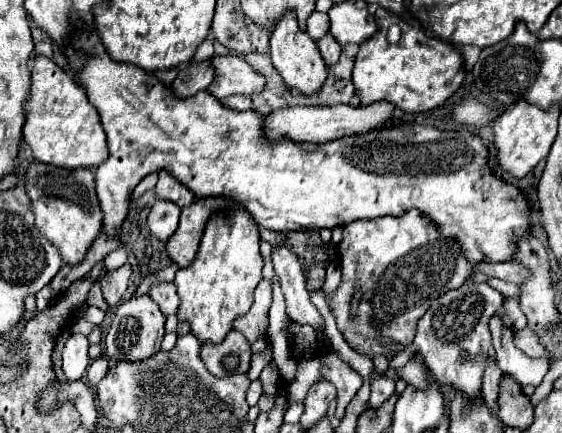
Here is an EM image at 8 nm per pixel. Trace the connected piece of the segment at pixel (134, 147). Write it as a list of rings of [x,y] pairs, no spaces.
[[[77,30],[71,38],[71,44],[65,48],[65,56],[69,66],[79,72],[79,82],[85,86],[89,102],[97,108],[107,134],[109,158],[105,164],[101,164],[101,168],[95,170],[97,198],[101,204],[103,232],[107,238],[119,236],[121,224],[129,212],[127,208],[133,188],[147,174],[157,170],[169,170],[179,182],[193,190],[197,198],[215,196],[241,204],[253,216],[257,226],[275,232],[335,228],[355,220],[401,216],[407,210],[417,208],[427,214],[445,236],[461,240],[465,256],[475,264],[509,262],[517,254],[517,242],[531,236],[531,208],[525,194],[517,186],[495,178],[491,170],[483,170],[487,168],[489,150],[475,132],[443,132],[433,126],[409,124],[385,128],[391,124],[395,110],[395,106],[389,102],[375,102],[357,108],[341,104],[275,110],[265,116],[265,132],[261,112],[231,110],[219,104],[219,100],[205,90],[187,100],[173,98],[171,90],[151,74],[145,74],[145,70],[133,64],[119,64],[111,60],[97,32]]]

